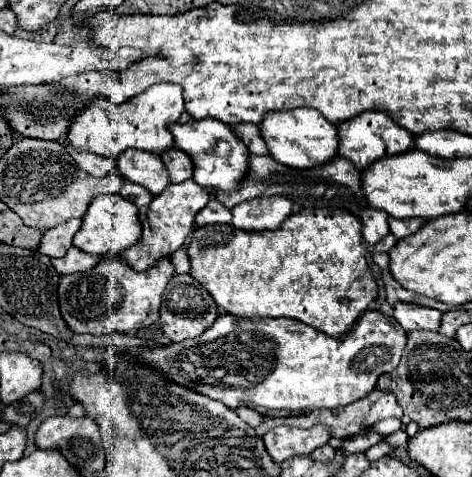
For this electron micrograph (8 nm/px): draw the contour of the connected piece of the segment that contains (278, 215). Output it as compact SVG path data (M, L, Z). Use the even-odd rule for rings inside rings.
M256 198L232 208L232 224L240 230L276 230L290 210L288 198Z

